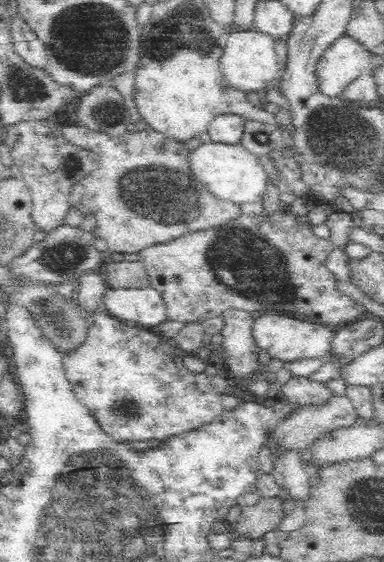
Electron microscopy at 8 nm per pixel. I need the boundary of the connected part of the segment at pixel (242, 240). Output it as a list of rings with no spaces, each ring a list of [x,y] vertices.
[[[279,199],[277,208],[275,208],[275,211],[271,212],[271,214],[266,214],[264,212],[254,216],[241,214],[239,216],[235,216],[233,220],[230,220],[227,223],[219,224],[218,227],[200,231],[195,230],[180,236],[178,239],[175,239],[174,242],[165,243],[142,250],[138,254],[138,261],[143,263],[143,267],[145,267],[149,284],[162,294],[166,304],[167,318],[183,323],[197,322],[197,320],[203,321],[207,318],[213,318],[214,316],[222,316],[225,311],[237,309],[248,312],[252,315],[268,313],[275,313],[278,315],[285,314],[287,317],[300,321],[340,327],[342,324],[355,321],[357,318],[366,315],[365,306],[363,306],[363,304],[360,304],[357,300],[353,300],[351,296],[347,296],[347,294],[343,294],[343,292],[340,292],[337,289],[337,279],[329,271],[329,269],[325,267],[327,266],[327,256],[335,250],[336,246],[334,245],[334,242],[330,238],[325,239],[319,236],[314,231],[313,224],[311,224],[309,220],[301,222],[301,220],[299,220],[299,216],[291,212],[289,205],[290,204],[285,200]]]

